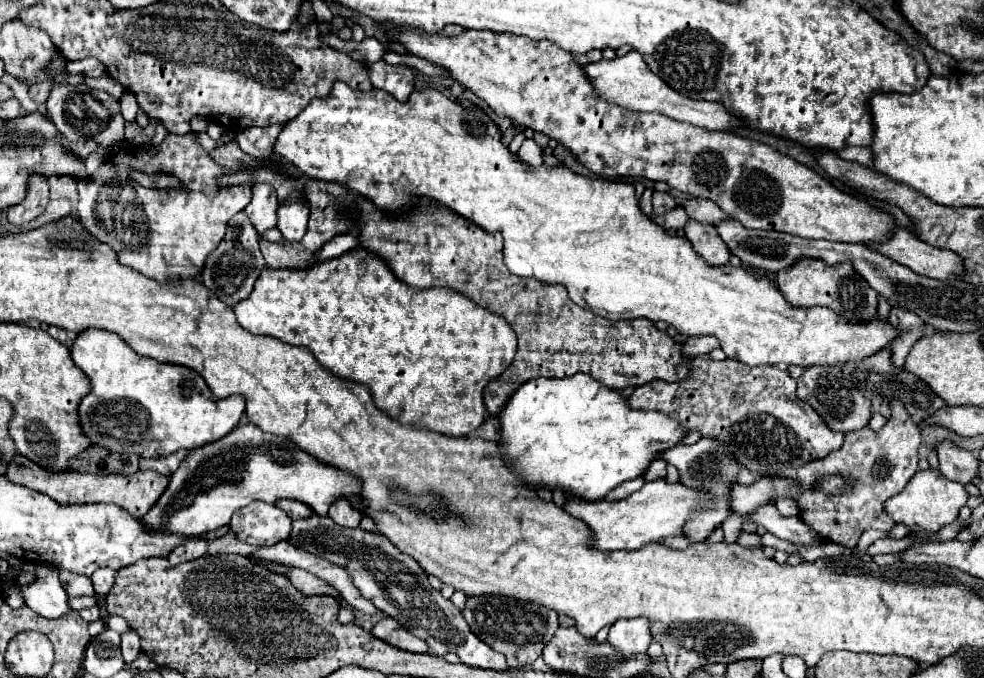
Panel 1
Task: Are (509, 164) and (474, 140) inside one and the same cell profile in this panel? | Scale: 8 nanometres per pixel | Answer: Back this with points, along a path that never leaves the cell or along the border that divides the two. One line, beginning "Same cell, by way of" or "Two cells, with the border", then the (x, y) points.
Same cell, by way of (489, 154)

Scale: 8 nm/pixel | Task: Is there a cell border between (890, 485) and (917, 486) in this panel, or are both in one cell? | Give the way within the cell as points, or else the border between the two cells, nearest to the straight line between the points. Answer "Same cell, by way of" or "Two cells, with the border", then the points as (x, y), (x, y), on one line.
Two cells, with the border (895, 524), (892, 517), (886, 513), (886, 501), (889, 501), (894, 495), (902, 491), (908, 484), (908, 481), (919, 471)

